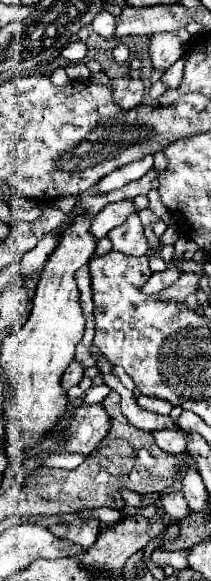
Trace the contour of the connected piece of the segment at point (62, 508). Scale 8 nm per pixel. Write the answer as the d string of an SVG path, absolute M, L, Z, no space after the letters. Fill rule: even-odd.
M115 390L109 392L101 406L111 416L111 430L107 438L103 438L103 442L75 470L41 468L39 472L29 474L21 488L21 510L17 510L19 516L55 516L99 506L121 508L121 486L127 486L139 494L155 494L163 492L175 482L179 470L183 470L183 454L165 454L159 450L151 432L131 426L131 422L127 422L127 418L121 414L121 398ZM47 488L51 488L51 498L47 498Z

